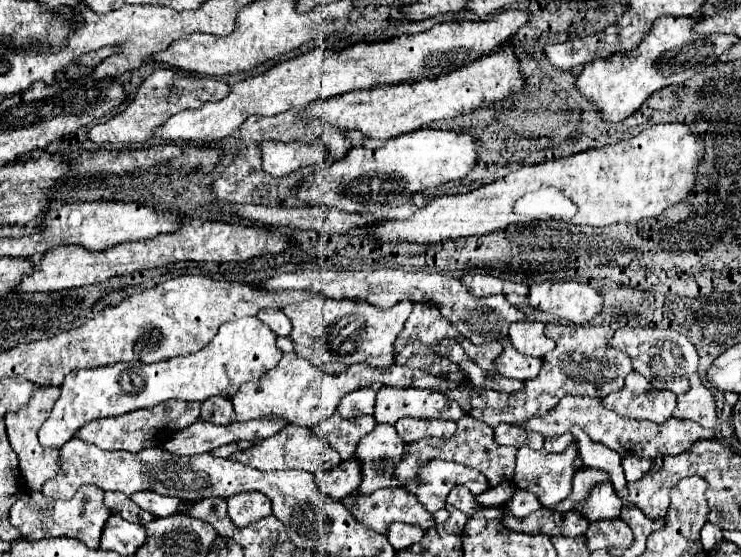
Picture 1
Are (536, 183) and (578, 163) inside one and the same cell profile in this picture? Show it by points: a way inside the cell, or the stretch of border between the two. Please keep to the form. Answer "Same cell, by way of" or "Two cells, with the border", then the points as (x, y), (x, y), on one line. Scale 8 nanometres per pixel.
Same cell, by way of (555, 174)

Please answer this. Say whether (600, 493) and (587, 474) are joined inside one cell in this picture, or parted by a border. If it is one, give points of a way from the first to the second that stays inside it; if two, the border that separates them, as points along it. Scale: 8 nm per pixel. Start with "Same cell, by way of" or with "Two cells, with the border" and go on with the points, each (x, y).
Two cells, with the border (573, 510), (573, 506), (577, 502), (587, 498), (595, 484), (609, 481)

